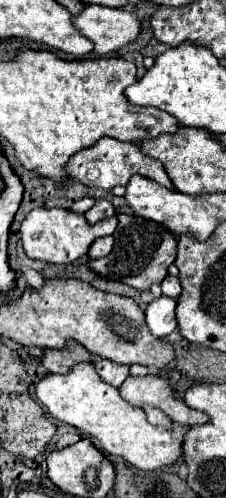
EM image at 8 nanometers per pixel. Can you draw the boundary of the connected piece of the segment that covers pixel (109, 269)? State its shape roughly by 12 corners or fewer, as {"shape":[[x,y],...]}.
{"shape":[[119,214],[115,246],[87,266],[137,290],[161,284],[177,238]]}

